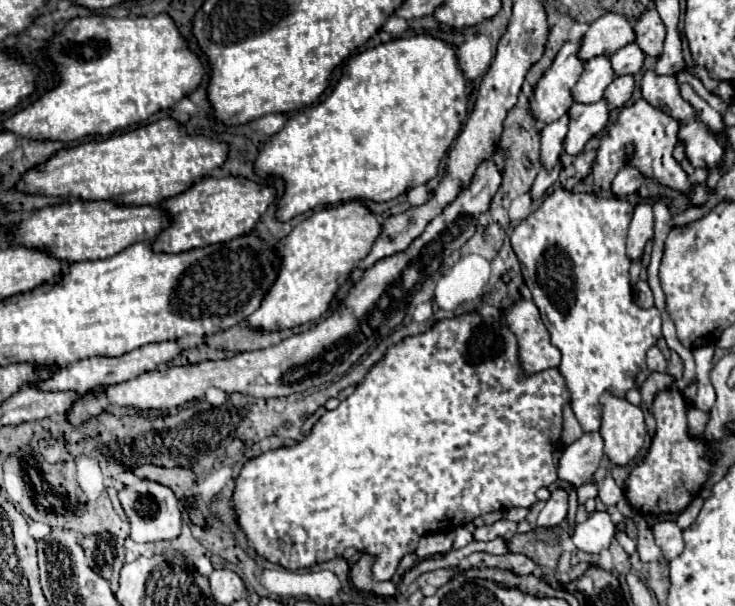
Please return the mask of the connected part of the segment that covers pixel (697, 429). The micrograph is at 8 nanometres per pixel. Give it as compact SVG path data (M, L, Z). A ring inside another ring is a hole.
M690 407L688 409L688 431L690 435L702 435L704 433L704 427L706 427L706 421L708 421L708 415L696 407Z

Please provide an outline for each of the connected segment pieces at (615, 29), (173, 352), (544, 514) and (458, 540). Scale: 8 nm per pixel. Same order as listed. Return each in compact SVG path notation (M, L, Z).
M602 15L594 23L590 23L588 31L584 33L578 49L578 59L588 61L598 55L610 57L614 51L622 49L626 43L634 41L634 23L628 21L624 15Z
M172 341L166 343L150 343L144 347L138 347L130 353L124 353L120 357L104 357L104 355L94 355L76 361L74 365L68 365L64 369L54 371L48 379L34 381L32 387L38 387L42 391L76 391L76 393L86 393L88 389L96 385L114 385L114 383L124 383L126 379L134 379L144 371L154 371L156 367L172 361L174 357L180 355L180 347Z
M554 489L538 515L538 525L554 527L566 519L566 513L568 513L568 493L564 489Z
M464 523L456 529L456 537L454 537L454 543L452 543L452 549L462 549L464 545L468 545L472 541L472 533L474 533L476 525L474 523Z

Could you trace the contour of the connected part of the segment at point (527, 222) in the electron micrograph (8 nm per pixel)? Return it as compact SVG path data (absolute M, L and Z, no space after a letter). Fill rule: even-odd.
M558 189L546 197L540 209L528 215L512 233L512 247L522 263L524 281L532 293L550 341L562 353L560 373L570 391L572 411L582 431L600 429L600 395L610 391L624 397L628 389L638 389L650 375L646 351L662 337L662 317L656 307L642 309L634 303L630 285L630 259L626 257L626 231L632 219L632 205L626 199L602 197L594 193L570 193Z

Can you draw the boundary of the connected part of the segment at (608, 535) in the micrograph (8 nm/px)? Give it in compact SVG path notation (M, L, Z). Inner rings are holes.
M594 511L590 513L586 523L576 525L574 531L574 545L586 553L600 553L602 549L608 549L614 539L614 521L606 511Z

